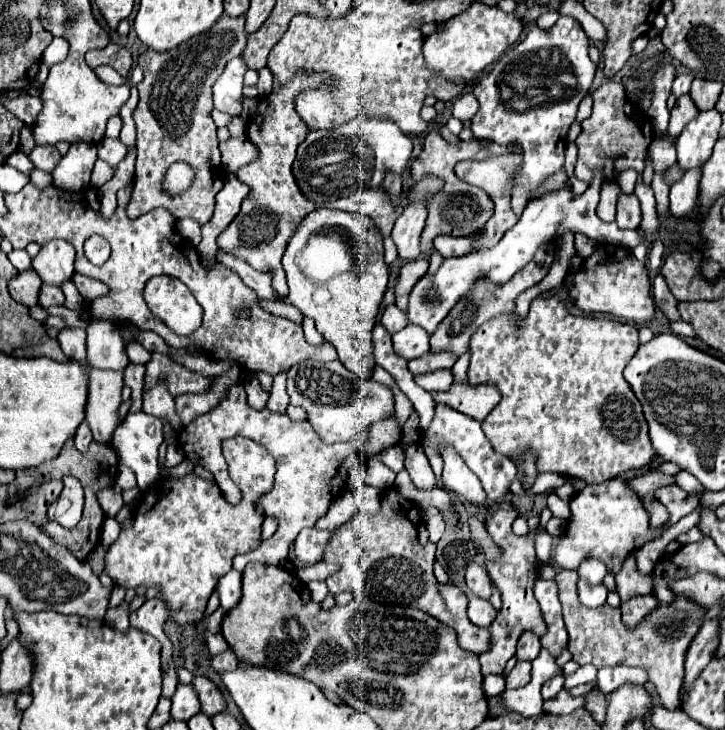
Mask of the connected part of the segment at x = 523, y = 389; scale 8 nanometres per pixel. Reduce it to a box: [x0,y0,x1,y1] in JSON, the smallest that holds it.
[467,293,655,483]

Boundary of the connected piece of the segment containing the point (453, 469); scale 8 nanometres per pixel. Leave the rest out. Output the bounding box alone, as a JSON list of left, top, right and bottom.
[443,447,487,501]

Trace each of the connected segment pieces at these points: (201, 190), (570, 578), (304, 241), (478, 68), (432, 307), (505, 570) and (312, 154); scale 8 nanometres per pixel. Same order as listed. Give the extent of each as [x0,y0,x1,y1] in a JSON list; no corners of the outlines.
[[127,15,247,225],[555,569,707,709],[283,209,389,379],[425,1,523,83],[407,168,643,335],[479,501,545,675],[293,115,411,205]]

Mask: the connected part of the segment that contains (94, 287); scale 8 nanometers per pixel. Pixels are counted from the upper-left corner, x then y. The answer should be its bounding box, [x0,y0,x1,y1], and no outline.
[73,273,111,299]

